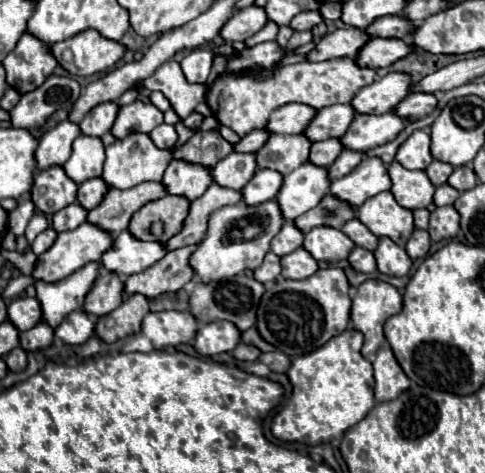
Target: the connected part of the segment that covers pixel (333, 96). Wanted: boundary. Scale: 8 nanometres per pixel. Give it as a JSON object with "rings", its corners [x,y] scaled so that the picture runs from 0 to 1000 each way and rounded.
{"rings":[[[689,123],[668,131],[610,131],[590,135],[565,152],[565,161],[548,169],[524,169],[515,152],[462,152],[454,156],[425,190],[425,220],[437,233],[441,249],[478,271],[491,288],[507,288],[528,271],[544,271],[557,237],[569,228],[623,216],[647,228],[668,228],[685,220],[722,216],[734,195],[775,169],[775,148],[746,144],[734,135],[734,123]]]}

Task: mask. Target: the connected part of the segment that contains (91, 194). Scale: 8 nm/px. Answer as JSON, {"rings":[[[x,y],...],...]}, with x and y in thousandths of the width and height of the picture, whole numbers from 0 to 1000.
{"rings":[[[210,376],[177,381],[161,397],[161,431],[169,431],[181,444],[198,440],[210,427],[210,419],[219,414],[219,406],[223,406],[223,389]]]}

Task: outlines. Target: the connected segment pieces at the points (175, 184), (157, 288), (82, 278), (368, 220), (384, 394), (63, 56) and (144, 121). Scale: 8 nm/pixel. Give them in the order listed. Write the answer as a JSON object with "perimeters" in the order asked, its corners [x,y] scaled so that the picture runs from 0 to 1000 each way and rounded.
{"perimeters":[[[[355,338],[334,376],[346,410],[384,414],[388,423],[412,419],[441,376],[433,372],[437,355],[416,355],[412,347],[392,347],[384,338]]],[[[379,520],[346,533],[334,550],[301,567],[297,575],[260,588],[260,622],[297,622],[301,630],[322,630],[338,617],[363,617],[379,609],[396,588],[396,567],[388,558],[392,537],[404,520]]],[[[186,554],[120,596],[78,592],[70,605],[74,626],[87,643],[91,681],[115,693],[148,655],[165,655],[206,567],[210,567],[206,554]]],[[[784,406],[755,423],[738,444],[738,465],[779,503],[800,499],[821,520],[833,520],[854,486],[849,444],[829,440],[804,406]]],[[[796,723],[775,744],[767,774],[771,774],[771,803],[775,803],[771,816],[775,850],[812,846],[812,837],[825,837],[845,816],[841,795],[829,786],[825,770],[808,748],[808,736]]],[[[173,63],[140,85],[103,97],[120,135],[148,161],[181,161],[231,144],[256,114],[260,97],[219,85],[202,63]]],[[[289,211],[252,224],[243,249],[231,266],[231,283],[239,292],[260,292],[272,279],[313,279],[326,262],[338,258],[338,241],[318,228],[318,220],[297,220]]]]}

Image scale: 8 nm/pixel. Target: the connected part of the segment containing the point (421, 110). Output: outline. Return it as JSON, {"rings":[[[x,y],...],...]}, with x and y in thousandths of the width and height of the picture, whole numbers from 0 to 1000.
{"rings":[[[849,195],[845,203],[837,203],[837,211],[829,211],[829,220],[821,220],[816,241],[845,254],[845,249],[874,249],[887,237],[895,237],[895,228],[903,224],[903,207],[895,199],[882,195]]]}

